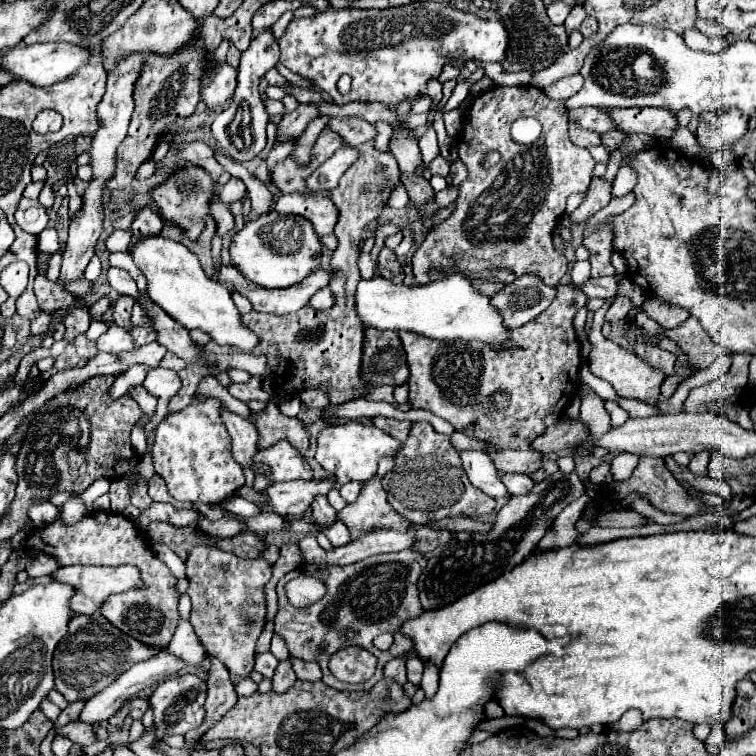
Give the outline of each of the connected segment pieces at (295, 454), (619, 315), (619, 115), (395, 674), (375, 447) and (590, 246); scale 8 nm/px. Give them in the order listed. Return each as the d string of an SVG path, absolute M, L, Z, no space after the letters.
M281 439L273 447L259 451L255 455L255 463L263 463L271 469L269 477L255 471L255 483L253 483L255 491L263 491L279 481L295 481L295 479L311 481L313 479L313 471L309 463L305 461L303 455L299 455L299 451L295 451L291 443L287 443L287 439Z
M615 297L615 301L613 301L611 309L607 311L605 319L607 319L609 323L623 321L623 319L629 315L629 311L631 311L631 309L633 309L633 303L631 303L631 299L629 299L629 297Z
M633 107L633 109L605 109L617 129L625 133L645 133L651 137L671 137L677 127L677 119L667 109Z
M401 657L391 659L391 661L385 665L385 677L391 677L391 679L399 681L399 685L405 685L405 683L407 683L407 677L405 677L405 663L403 663Z
M339 423L339 425L327 425L325 429L321 429L317 437L315 459L339 485L345 485L349 481L363 483L377 473L379 459L385 455L395 455L397 449L399 449L399 441L373 425Z
M633 193L621 197L621 199L611 199L607 207L603 207L599 213L595 213L587 223L583 231L583 241L581 245L589 251L589 263L591 263L591 277L607 277L615 275L615 269L609 261L613 247L611 247L611 233L609 233L609 217L623 213L631 203L633 203Z

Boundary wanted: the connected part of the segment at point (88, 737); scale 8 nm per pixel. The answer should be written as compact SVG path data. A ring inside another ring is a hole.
M78 720L58 728L56 734L68 737L73 743L78 743L81 746L97 742L93 726Z

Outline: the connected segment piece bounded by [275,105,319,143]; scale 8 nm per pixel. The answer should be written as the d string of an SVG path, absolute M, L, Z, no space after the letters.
M299 105L295 111L285 113L281 123L277 125L277 133L275 133L275 143L285 143L285 141L293 141L295 137L299 137L305 127L317 117L317 107L315 105Z

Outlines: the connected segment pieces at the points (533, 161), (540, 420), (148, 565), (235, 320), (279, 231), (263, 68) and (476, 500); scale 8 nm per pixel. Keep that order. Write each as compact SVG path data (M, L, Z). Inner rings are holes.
M525 85L525 87L493 87L493 89L485 91L485 93L479 93L479 95L475 97L475 101L471 103L471 107L465 111L463 133L461 133L461 137L457 139L457 145L455 145L455 147L457 147L459 159L461 159L463 165L469 169L469 177L459 185L459 195L457 195L457 199L455 199L455 209L453 209L453 213L449 215L449 219L441 221L433 231L429 231L427 237L425 237L425 241L421 243L421 247L419 247L419 249L415 251L415 255L413 255L413 265L411 265L411 267L413 267L413 275L415 275L417 283L419 283L419 285L431 283L429 271L451 271L451 273L459 273L459 275L471 279L475 273L481 273L481 271L485 271L485 269L507 269L507 271L515 273L515 277L527 275L527 273L529 273L529 275L539 275L539 279L543 279L543 283L547 283L549 287L557 287L559 281L561 281L561 277L563 277L565 271L567 271L567 259L565 259L565 255L561 255L561 253L553 247L553 231L555 231L557 219L565 213L567 197L569 197L571 193L575 193L575 191L583 191L583 189L589 187L589 183L591 183L591 171L593 171L593 167L595 167L595 161L593 161L591 153L589 153L587 149L575 147L575 145L571 143L571 139L569 139L569 129L567 129L567 117L565 117L563 101L553 101L553 99L549 99L541 89L537 89L537 87L533 87L533 85ZM519 117L535 117L535 119L543 125L543 133L541 133L541 137L539 137L533 145L519 145L519 143L515 143L515 141L511 139L511 123L513 123L515 119L519 119ZM489 149L501 151L501 161L499 161L495 167L491 167L491 169L483 169L483 167L481 167L483 155L485 155L485 151L489 151Z
M559 285L555 301L551 303L551 307L547 307L547 311L537 315L535 321L525 323L519 329L511 329L511 341L517 343L511 351L491 351L487 343L435 341L411 331L399 331L399 339L405 347L407 365L411 371L407 385L413 409L431 411L449 421L459 431L487 439L489 443L499 447L499 453L493 453L491 459L501 473L535 473L541 467L543 455L529 447L531 441L559 419L559 413L569 405L571 395L577 395L581 387L577 375L581 365L581 347L573 319L575 313L585 305L585 301L587 297L581 291Z
M59 507L57 519L53 523L29 533L25 539L25 547L53 557L59 565L63 565L63 561L69 561L71 565L83 565L83 563L113 565L113 567L125 565L125 563L137 565L141 579L143 579L143 587L135 589L135 591L111 595L111 599L107 599L107 603L103 603L103 607L99 611L111 625L115 625L123 633L131 635L133 639L141 639L143 643L151 645L151 647L159 647L159 649L169 645L169 641L177 629L177 623L179 623L179 613L177 613L179 595L175 591L177 579L167 569L167 565L161 563L155 557L155 553L149 549L145 535L135 525L135 521L123 517L121 513L97 511L73 525L67 525L61 519L61 507Z
M161 235L141 237L133 247L127 249L127 253L145 275L149 297L177 323L187 329L199 327L217 343L235 345L243 351L251 351L259 343L255 333L243 327L241 315L233 305L231 291L225 285L207 277L199 265L199 259L183 243Z
M269 211L267 215L251 219L241 231L233 235L229 255L231 265L237 267L245 279L267 289L289 287L303 281L313 269L319 267L321 241L307 219L299 215L283 215L277 211Z
M271 29L259 33L251 41L251 47L241 55L237 87L235 87L235 95L231 97L231 105L223 113L219 113L217 119L211 125L213 137L217 139L217 145L225 151L225 155L253 155L249 151L255 151L255 155L259 155L259 151L265 149L265 145L267 145L265 127L267 127L269 115L267 115L267 111L263 107L263 101L261 101L259 91L257 91L257 85L259 85L259 79L271 67L275 67L277 61L279 61L279 41L275 39Z
M417 421L411 427L405 447L395 457L395 467L383 477L387 501L411 523L427 525L445 517L483 517L493 513L495 499L473 487L457 459L451 437L437 433L431 423Z

